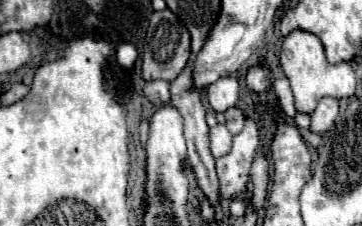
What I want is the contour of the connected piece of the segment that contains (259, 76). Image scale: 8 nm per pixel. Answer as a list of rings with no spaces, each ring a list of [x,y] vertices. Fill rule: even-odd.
[[[253,65],[247,71],[245,83],[247,83],[247,89],[251,93],[263,93],[263,91],[271,89],[271,71],[263,65]]]

